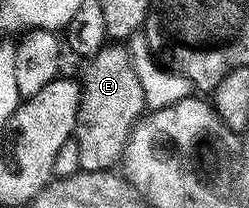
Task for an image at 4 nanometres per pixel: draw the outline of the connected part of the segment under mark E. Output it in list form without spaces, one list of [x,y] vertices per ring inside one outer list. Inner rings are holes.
[[[107,46],[85,61],[86,69],[80,75],[82,101],[78,106],[78,121],[72,139],[80,146],[80,169],[83,172],[108,172],[119,167],[126,152],[130,131],[147,111],[144,86],[136,78],[136,70],[130,65],[130,54],[125,47]]]

